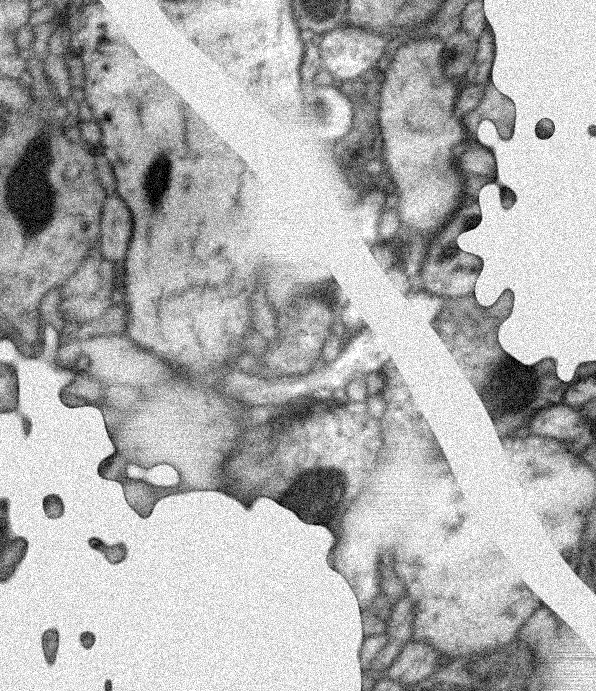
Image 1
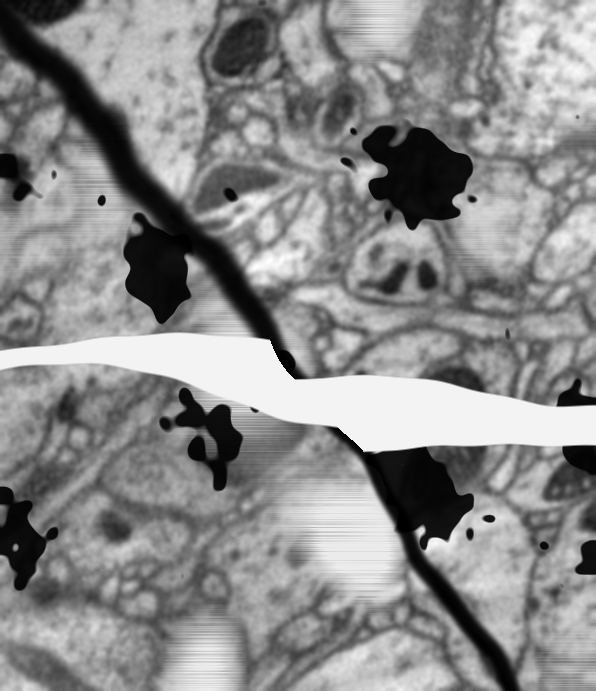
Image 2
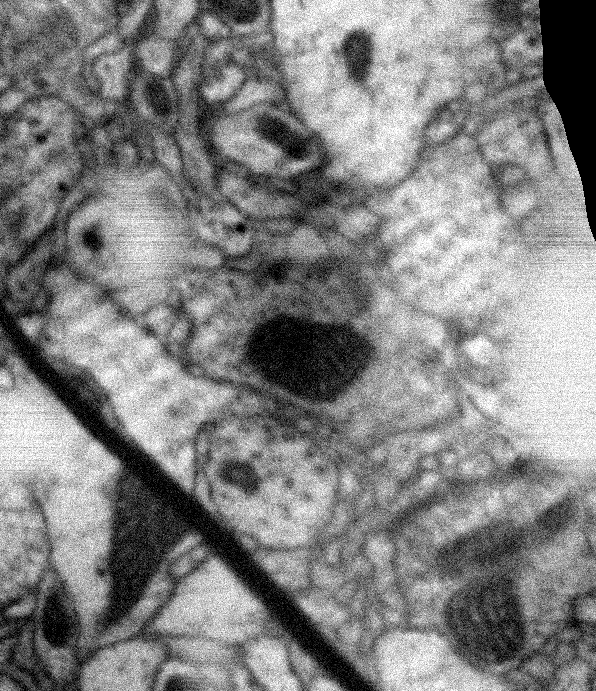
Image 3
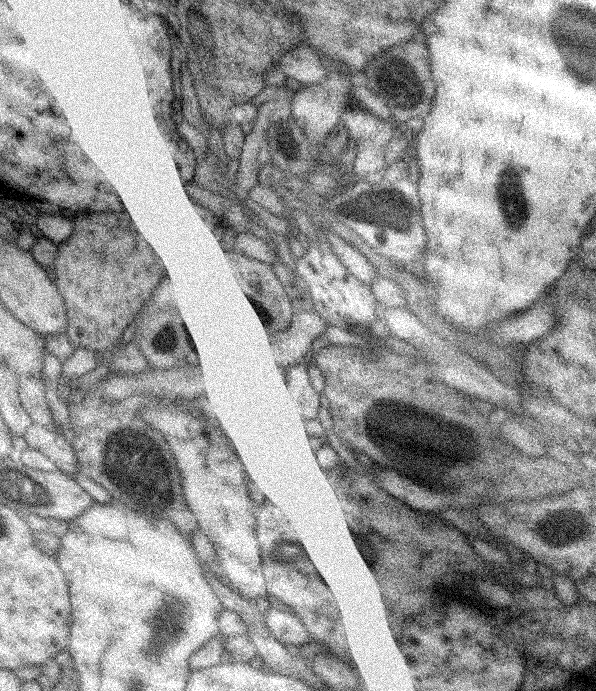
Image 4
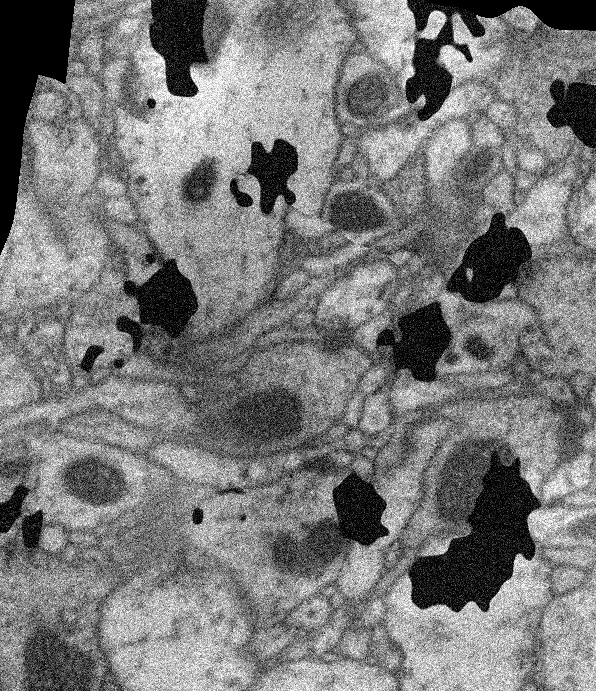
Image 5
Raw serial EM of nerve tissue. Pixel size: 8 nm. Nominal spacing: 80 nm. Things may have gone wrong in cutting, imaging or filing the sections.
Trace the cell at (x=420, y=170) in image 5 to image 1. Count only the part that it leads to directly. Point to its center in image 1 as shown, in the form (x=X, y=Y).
(x=364, y=145)

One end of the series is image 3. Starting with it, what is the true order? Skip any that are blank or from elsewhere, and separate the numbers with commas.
3, 2, 4, 5, 1

